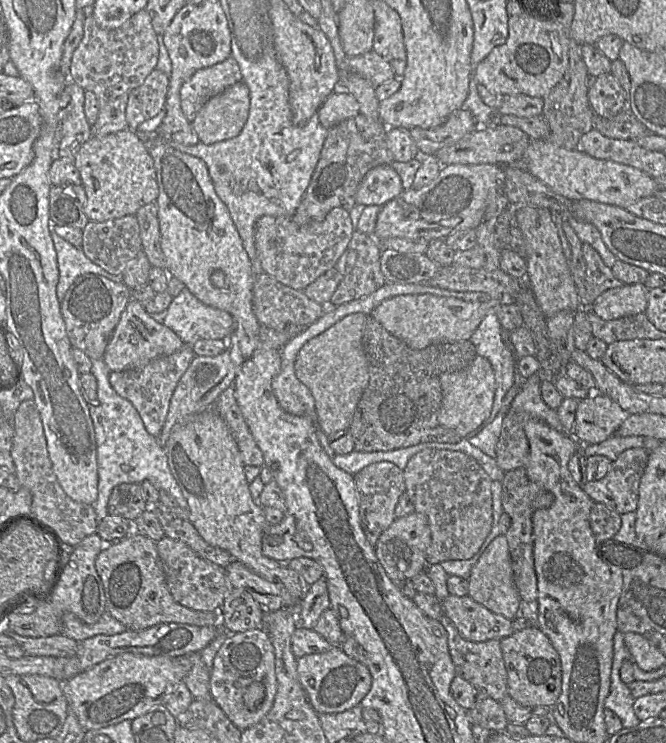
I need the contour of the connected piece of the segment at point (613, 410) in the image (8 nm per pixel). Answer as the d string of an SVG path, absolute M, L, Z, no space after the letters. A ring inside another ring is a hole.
M593 393L580 400L571 436L582 445L599 444L612 437L629 416L610 397Z

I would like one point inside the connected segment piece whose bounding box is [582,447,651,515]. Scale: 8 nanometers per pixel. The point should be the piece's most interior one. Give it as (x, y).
(619, 490)

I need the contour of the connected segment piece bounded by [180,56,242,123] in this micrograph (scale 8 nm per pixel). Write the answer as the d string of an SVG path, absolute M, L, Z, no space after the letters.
M233 57L208 68L197 70L181 87L181 109L192 123L201 108L213 97L242 80L241 71Z

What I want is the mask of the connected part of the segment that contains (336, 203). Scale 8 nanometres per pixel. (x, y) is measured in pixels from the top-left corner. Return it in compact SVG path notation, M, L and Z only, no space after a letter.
M353 118L340 122L328 132L310 184L292 220L306 225L323 221L336 207L350 211L357 204L356 191L367 172L380 165L391 165L392 161L385 133L364 139Z

